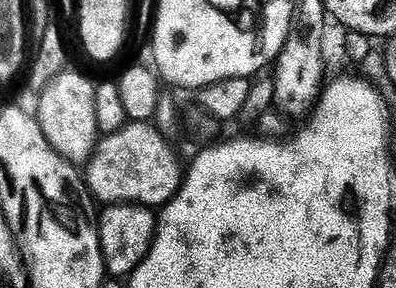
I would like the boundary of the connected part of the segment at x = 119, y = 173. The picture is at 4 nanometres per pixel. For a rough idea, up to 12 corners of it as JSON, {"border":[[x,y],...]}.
{"border":[[152,123],[102,135],[83,180],[102,205],[164,206],[183,179]]}

